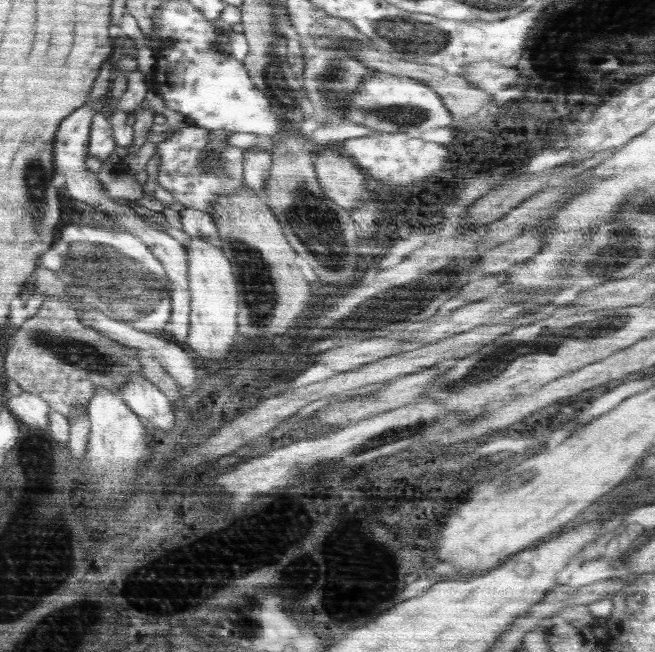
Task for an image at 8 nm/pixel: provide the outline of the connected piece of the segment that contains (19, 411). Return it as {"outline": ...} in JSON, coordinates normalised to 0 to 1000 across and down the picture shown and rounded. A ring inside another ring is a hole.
{"outline":[[[34,598],[29,606],[20,606],[8,601],[6,620],[14,632],[24,635],[34,647],[40,647],[46,656],[55,660],[75,660],[78,627],[75,621],[61,607],[46,604]]]}

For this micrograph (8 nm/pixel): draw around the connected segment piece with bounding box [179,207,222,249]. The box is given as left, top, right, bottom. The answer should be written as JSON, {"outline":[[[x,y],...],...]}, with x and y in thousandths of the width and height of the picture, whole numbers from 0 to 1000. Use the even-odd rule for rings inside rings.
{"outline":[[[284,319],[273,325],[281,356],[296,365],[305,365],[330,380],[339,382],[339,367],[333,360],[333,348],[324,334],[308,322],[296,322],[296,319]]]}

